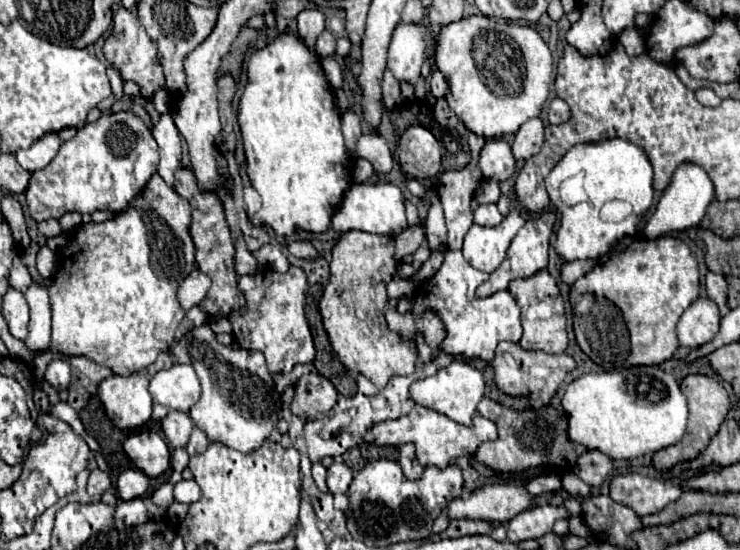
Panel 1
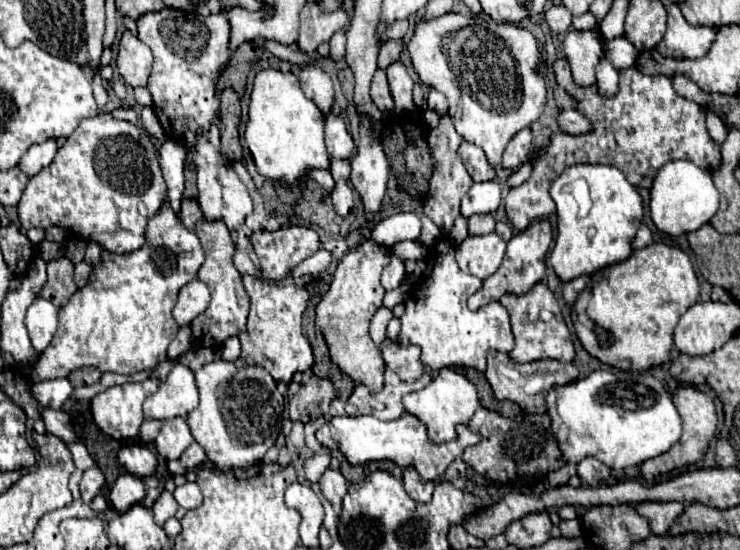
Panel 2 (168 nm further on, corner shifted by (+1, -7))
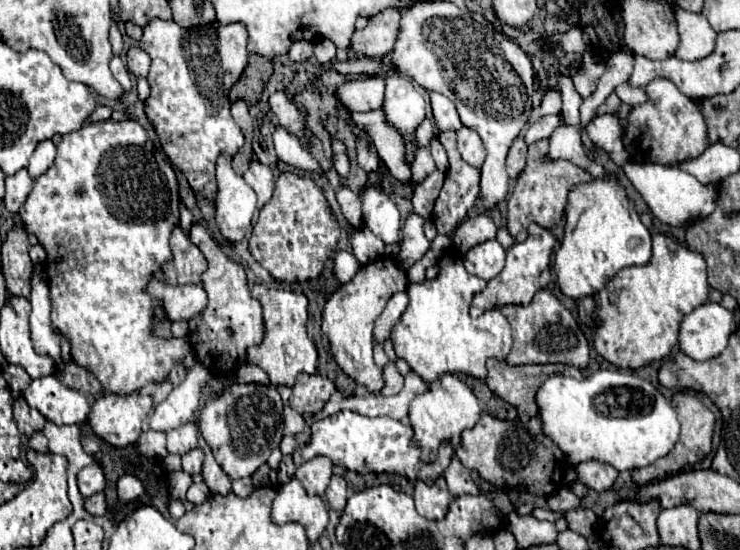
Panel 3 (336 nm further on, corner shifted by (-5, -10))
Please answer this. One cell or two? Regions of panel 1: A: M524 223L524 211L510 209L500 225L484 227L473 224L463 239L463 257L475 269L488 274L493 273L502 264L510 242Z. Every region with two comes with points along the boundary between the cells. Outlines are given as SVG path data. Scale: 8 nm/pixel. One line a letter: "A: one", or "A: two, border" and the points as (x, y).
A: one

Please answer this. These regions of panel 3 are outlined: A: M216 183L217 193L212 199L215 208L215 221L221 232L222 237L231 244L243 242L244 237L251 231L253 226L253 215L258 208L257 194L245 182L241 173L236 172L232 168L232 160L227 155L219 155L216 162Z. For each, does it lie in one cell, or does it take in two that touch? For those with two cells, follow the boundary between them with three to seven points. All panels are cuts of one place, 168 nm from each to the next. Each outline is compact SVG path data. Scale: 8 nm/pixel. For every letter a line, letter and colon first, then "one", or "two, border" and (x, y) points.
A: one

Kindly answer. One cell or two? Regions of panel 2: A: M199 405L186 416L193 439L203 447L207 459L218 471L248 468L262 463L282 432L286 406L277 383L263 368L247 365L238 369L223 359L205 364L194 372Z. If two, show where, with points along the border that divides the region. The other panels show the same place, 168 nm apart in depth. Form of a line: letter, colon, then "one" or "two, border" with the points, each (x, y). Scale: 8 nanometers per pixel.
A: one

